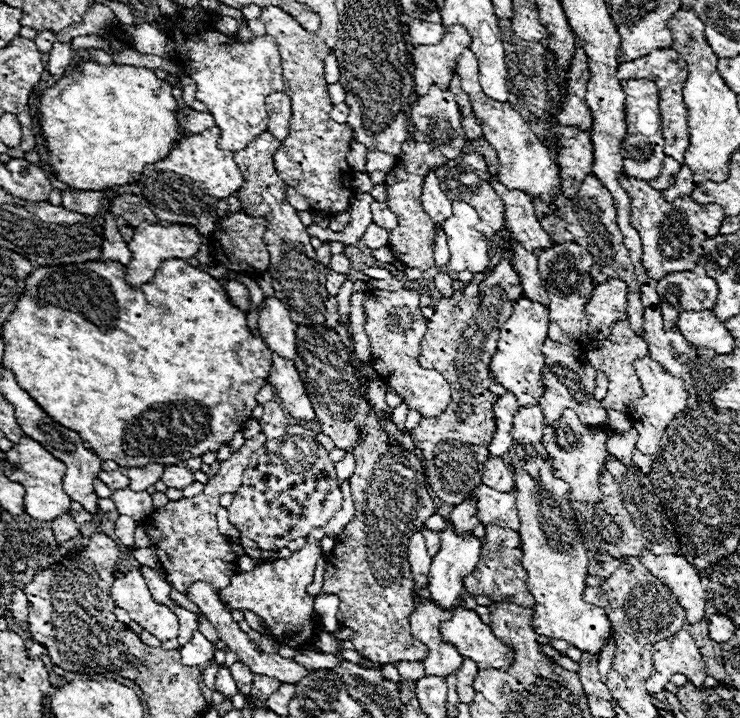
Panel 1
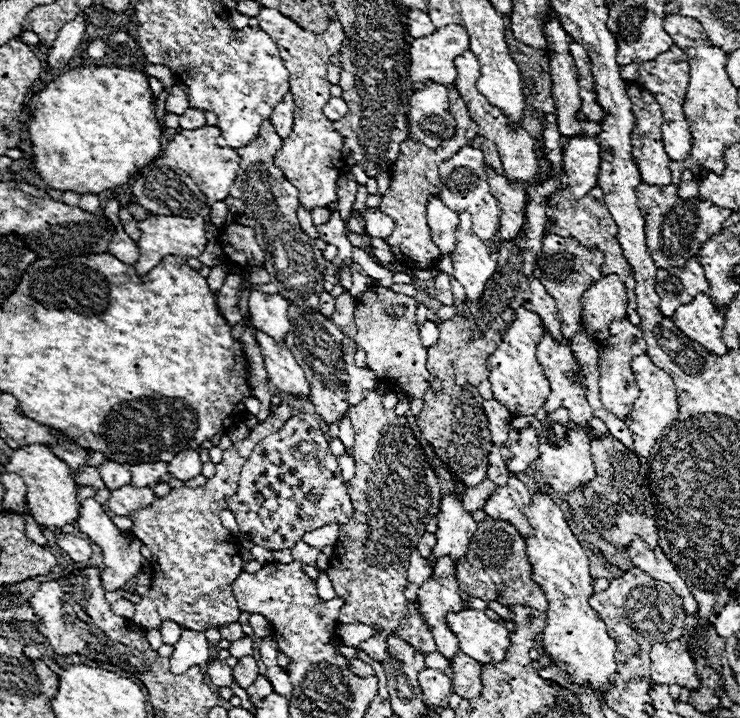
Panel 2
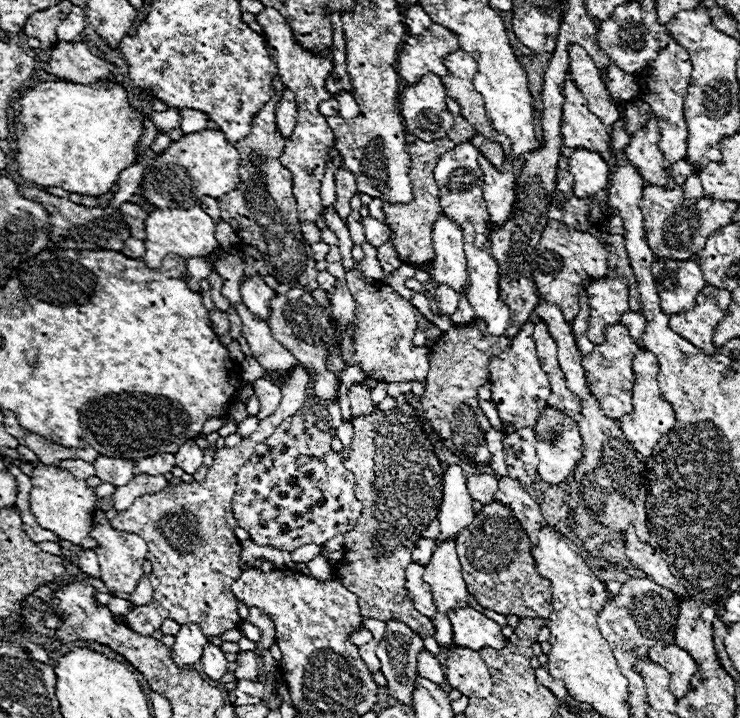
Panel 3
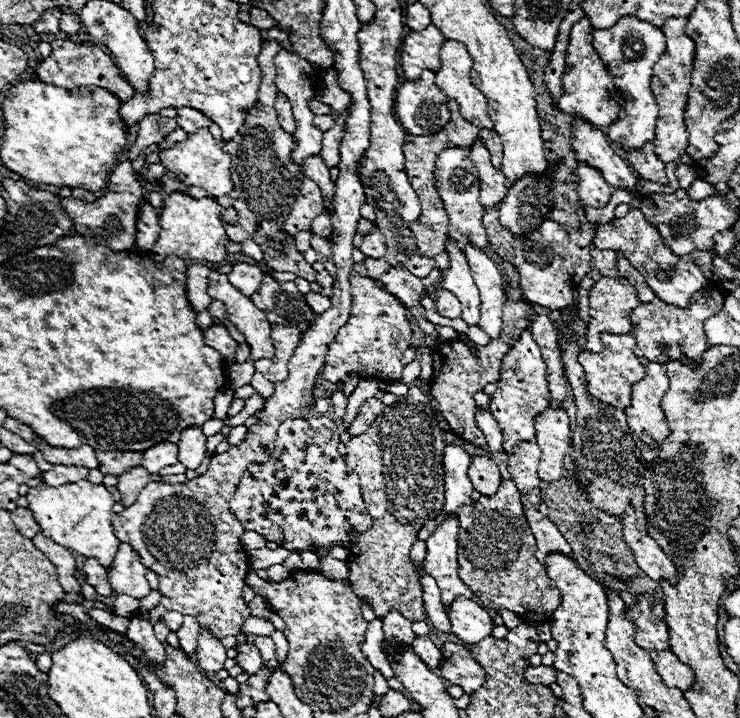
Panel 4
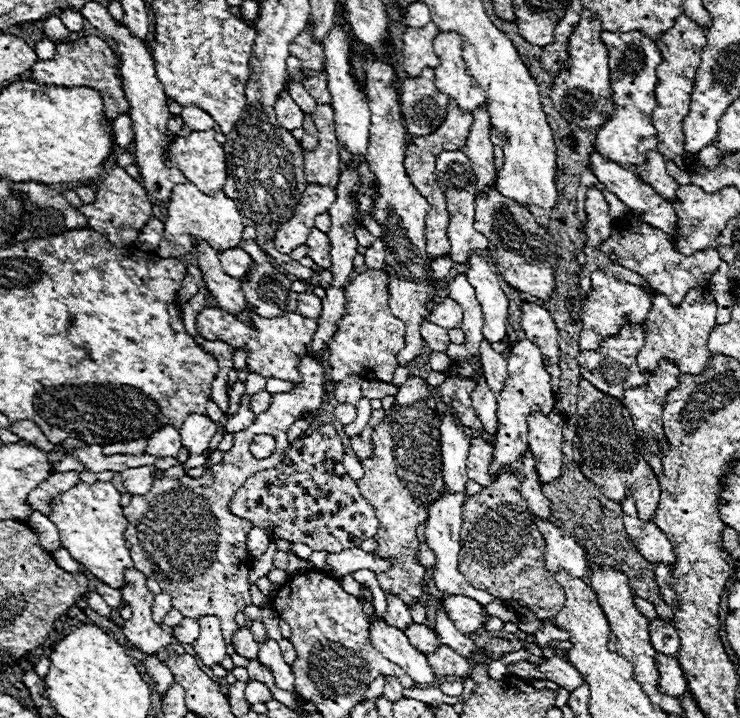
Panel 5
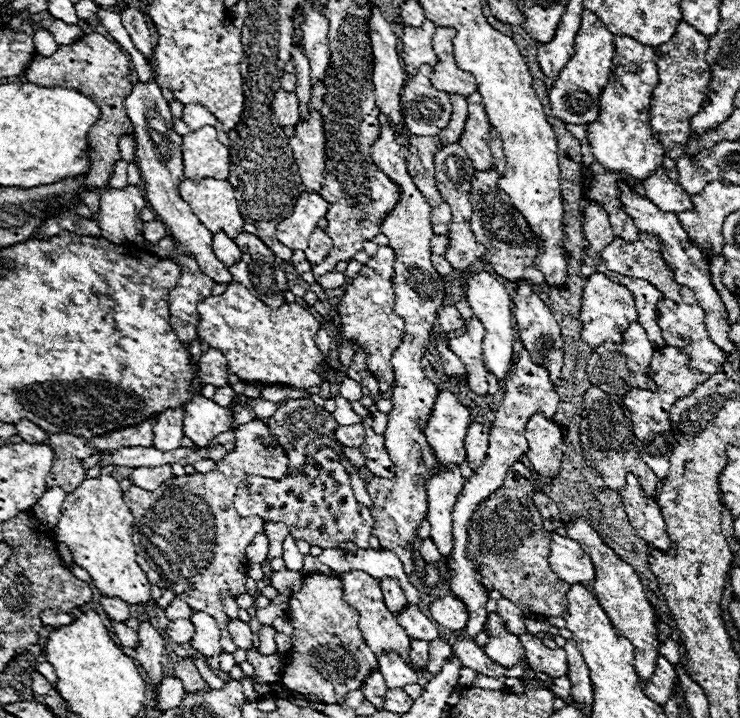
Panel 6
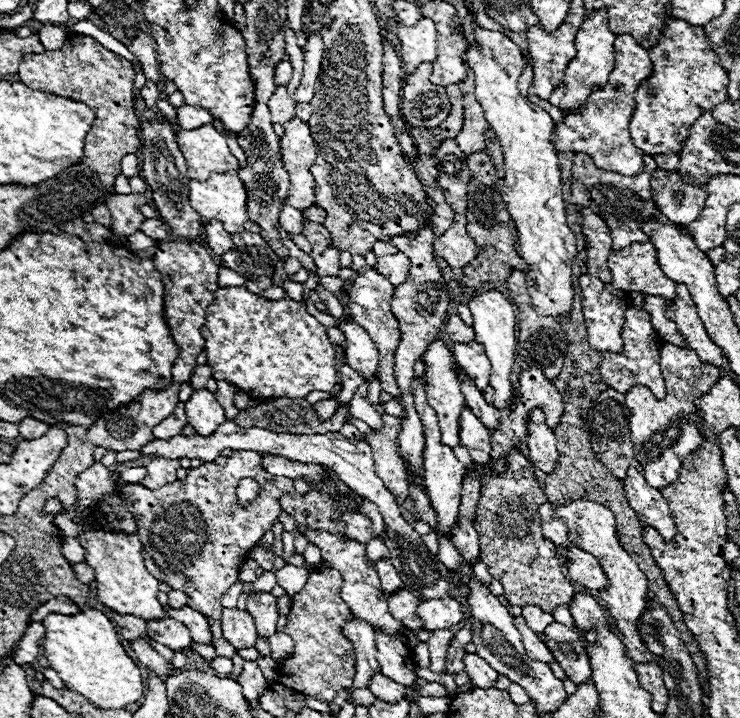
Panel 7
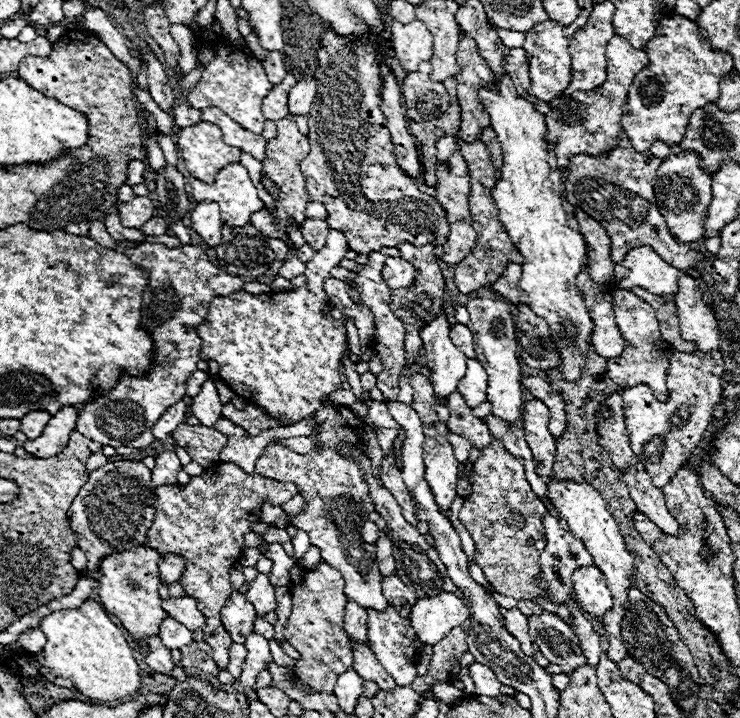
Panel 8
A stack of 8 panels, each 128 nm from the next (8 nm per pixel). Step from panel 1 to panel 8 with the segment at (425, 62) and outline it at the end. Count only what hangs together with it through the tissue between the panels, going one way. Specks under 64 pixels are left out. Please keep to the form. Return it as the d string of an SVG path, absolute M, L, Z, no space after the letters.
M420 20L410 24L394 22L390 40L396 58L406 72L414 72L420 62L432 58L432 34Z

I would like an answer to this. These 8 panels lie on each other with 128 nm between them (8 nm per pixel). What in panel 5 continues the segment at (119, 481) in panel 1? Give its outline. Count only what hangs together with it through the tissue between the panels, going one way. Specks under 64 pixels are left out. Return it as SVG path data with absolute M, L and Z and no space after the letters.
M138 438L138 440L128 440L128 442L116 442L116 444L108 444L102 446L102 454L104 456L112 456L112 454L142 454L148 446L148 438Z

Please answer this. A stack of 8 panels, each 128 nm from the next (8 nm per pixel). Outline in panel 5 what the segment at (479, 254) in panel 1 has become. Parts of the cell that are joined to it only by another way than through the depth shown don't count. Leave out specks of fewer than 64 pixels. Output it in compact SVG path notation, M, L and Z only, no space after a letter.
M472 254L468 260L466 278L472 284L476 292L476 300L482 306L484 338L490 344L502 342L506 338L506 328L508 328L508 298L500 288L498 274L482 256Z

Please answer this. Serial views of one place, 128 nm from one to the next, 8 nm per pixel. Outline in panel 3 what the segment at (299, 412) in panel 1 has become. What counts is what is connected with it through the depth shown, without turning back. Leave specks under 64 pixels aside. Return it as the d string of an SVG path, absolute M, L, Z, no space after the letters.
M242 302L236 304L236 312L242 318L242 332L246 342L250 344L252 356L266 368L266 370L276 370L280 376L286 376L288 370L296 364L296 358L288 354L288 350L276 342L270 334L270 326L256 318Z

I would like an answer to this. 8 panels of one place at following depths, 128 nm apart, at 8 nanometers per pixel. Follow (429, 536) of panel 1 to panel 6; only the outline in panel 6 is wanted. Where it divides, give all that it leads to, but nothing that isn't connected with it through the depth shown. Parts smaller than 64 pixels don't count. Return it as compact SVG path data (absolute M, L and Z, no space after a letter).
M430 538L422 540L420 546L418 546L418 550L420 550L420 556L422 556L424 560L428 560L428 562L438 562L438 560L440 560L440 552L438 552L436 544L434 544Z

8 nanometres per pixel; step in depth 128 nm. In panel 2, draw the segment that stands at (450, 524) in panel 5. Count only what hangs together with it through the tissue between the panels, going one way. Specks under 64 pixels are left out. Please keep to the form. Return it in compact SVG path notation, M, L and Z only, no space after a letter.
M442 556L434 562L434 568L432 568L432 576L424 582L424 586L420 588L420 608L418 608L422 614L424 614L424 620L428 622L432 634L434 634L434 640L436 640L436 650L446 656L448 660L454 658L454 654L458 652L458 638L452 634L452 630L448 628L446 624L446 614L448 612L460 612L464 610L464 602L460 598L460 592L458 592L458 580L456 580L456 566L454 562L448 558L448 556Z

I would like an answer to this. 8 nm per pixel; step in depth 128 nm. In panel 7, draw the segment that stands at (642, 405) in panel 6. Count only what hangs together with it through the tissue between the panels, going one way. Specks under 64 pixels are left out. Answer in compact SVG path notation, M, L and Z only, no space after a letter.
M664 344L660 350L660 368L666 382L666 398L656 400L650 388L638 386L626 392L628 426L632 434L632 444L636 450L636 460L644 466L644 478L650 486L662 490L678 478L680 462L702 442L700 430L696 428L696 398L708 394L708 390L720 380L720 368L706 364L698 358L694 350L684 350L672 344Z

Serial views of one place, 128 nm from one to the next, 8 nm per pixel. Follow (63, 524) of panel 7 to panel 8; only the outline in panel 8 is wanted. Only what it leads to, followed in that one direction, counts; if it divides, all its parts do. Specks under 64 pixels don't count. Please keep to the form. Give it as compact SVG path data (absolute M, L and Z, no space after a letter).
M118 460L106 462L104 466L90 472L88 482L80 488L74 498L72 510L72 528L78 532L78 546L88 558L88 572L98 572L100 562L114 554L124 552L130 546L146 546L148 548L148 526L152 526L156 514L156 494L150 486L152 472L140 460Z

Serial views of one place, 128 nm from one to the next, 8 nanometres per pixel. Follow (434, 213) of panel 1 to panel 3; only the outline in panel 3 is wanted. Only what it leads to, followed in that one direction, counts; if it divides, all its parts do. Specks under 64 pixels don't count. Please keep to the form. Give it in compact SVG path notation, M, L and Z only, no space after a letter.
M440 216L434 224L432 234L436 246L436 258L432 262L432 278L438 284L448 284L456 294L466 296L468 272L466 272L466 256L462 248L462 230L446 216Z

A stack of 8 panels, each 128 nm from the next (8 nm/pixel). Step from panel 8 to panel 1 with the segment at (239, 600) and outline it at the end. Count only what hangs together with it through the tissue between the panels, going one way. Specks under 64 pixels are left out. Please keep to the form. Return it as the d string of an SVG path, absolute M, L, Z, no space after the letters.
M236 662L230 666L230 672L232 672L232 678L236 678L236 686L240 694L248 696L252 690L252 676L254 676L252 670L244 662Z

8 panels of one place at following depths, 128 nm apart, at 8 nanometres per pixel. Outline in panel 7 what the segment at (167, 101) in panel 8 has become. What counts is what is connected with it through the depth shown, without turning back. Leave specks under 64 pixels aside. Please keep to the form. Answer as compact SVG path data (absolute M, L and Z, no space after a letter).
M140 34L130 46L128 50L138 58L138 62L144 68L144 76L146 80L152 80L154 84L160 84L162 74L160 74L160 64L156 60L156 42L152 36L148 34Z

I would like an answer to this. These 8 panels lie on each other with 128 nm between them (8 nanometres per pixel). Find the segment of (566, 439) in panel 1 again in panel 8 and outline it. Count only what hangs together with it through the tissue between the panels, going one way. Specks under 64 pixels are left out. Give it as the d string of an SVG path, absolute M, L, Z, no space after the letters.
M532 398L522 406L524 436L536 460L536 474L550 476L556 458L556 438L548 430L548 408L542 400Z

